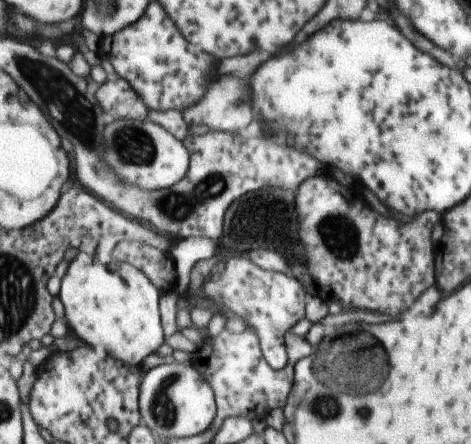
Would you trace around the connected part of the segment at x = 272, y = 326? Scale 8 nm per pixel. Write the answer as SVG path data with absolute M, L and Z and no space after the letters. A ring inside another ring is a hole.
M247 254L223 255L225 264L221 272L215 272L209 282L202 286L206 296L215 300L218 310L232 312L241 318L245 326L253 328L258 335L262 354L273 370L281 370L285 366L285 348L283 348L283 332L287 332L297 320L305 316L305 292L291 275L268 271L255 266Z

